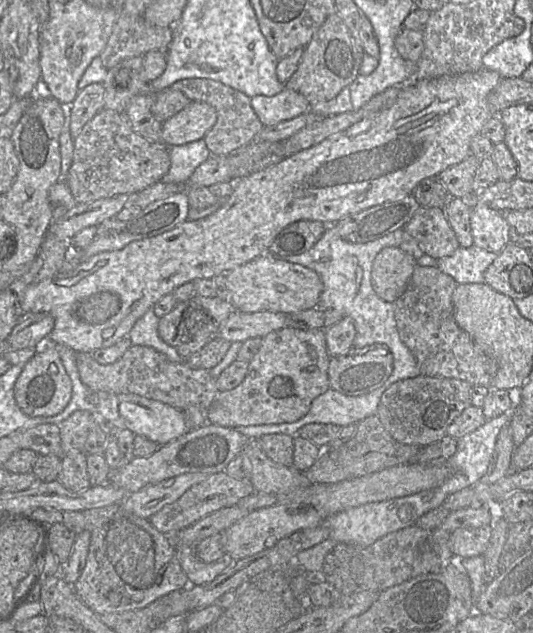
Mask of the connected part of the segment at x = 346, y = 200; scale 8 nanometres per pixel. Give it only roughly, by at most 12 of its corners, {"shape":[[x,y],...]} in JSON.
{"shape":[[502,77],[389,108],[238,179],[215,213],[78,260],[24,314],[90,354],[163,296],[470,155]]}

